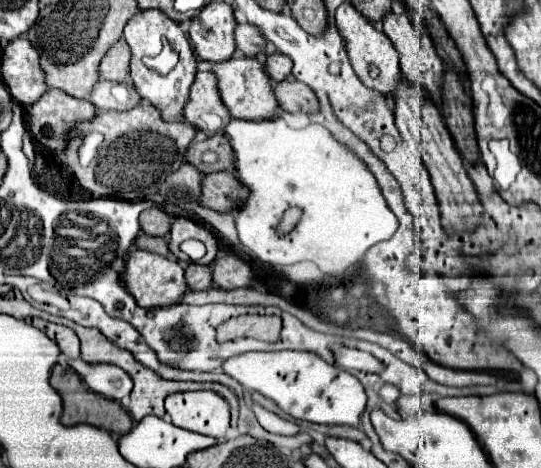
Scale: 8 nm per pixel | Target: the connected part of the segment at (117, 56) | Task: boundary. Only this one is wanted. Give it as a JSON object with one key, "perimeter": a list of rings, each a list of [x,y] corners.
{"perimeter":[[[119,39],[103,57],[99,71],[101,77],[107,81],[125,81],[129,77],[129,61],[131,61],[131,51],[125,39]]]}

